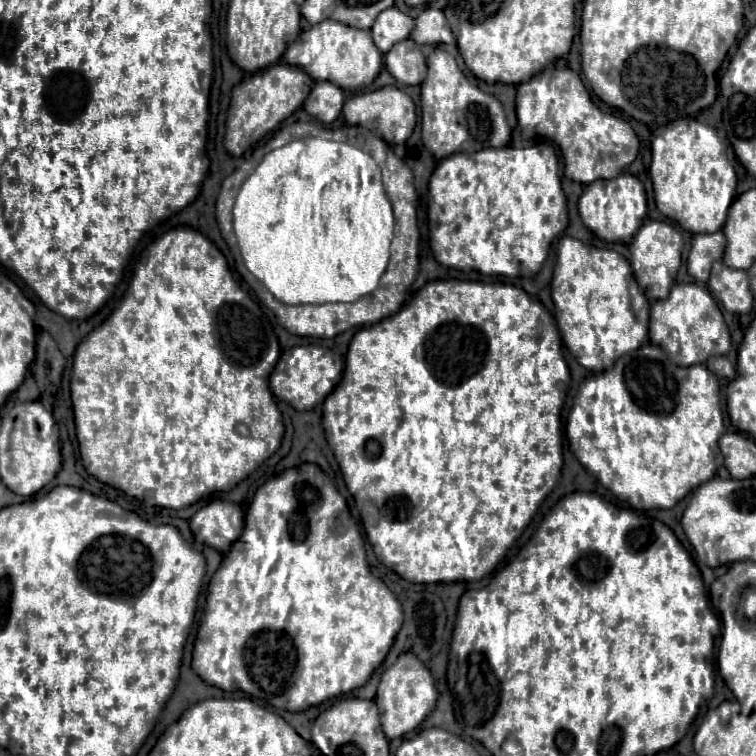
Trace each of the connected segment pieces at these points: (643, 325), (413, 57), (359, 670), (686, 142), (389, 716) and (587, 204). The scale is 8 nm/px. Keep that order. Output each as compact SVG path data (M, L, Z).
M563 237L557 247L551 293L563 343L585 369L609 369L623 353L645 343L650 306L621 253L587 247L573 237Z
M411 39L391 47L391 51L385 55L385 67L401 85L421 85L423 77L427 75L425 57L419 45L415 45Z
M303 463L299 467L283 471L281 475L269 479L267 483L263 483L257 489L251 505L247 509L243 535L235 541L231 551L225 555L221 567L211 577L211 583L207 589L205 613L203 613L203 619L201 619L201 625L197 631L197 639L195 639L195 647L193 647L191 667L205 683L215 685L223 691L245 691L247 695L267 701L275 709L305 711L313 705L323 703L325 699L337 697L341 693L349 693L349 691L365 685L367 679L371 677L371 673L387 657L387 653L395 641L395 635L401 629L401 623L403 623L401 603L391 593L391 589L379 577L375 577L371 573L367 559L365 559L365 543L363 543L361 531L359 531L355 519L351 517L345 499L339 495L339 491L331 483L331 479L320 467L313 463Z
M694 118L677 119L654 131L654 137L651 139L651 153L649 173L651 173L651 181L653 181L657 209L665 217L677 221L685 231L691 231L691 233L719 231L727 219L729 205L737 197L737 176L732 162L734 160L728 160L725 145L717 137L717 131L705 123L699 123Z
M401 653L395 665L391 665L381 675L375 695L385 737L395 739L417 729L423 723L423 719L429 715L429 711L435 709L435 701L437 701L437 689L433 685L433 677L429 669L415 657L415 653Z
M629 173L619 175L615 179L599 179L587 185L585 193L579 199L579 215L583 223L605 241L621 241L629 243L637 233L639 225L647 215L647 197L641 181Z

